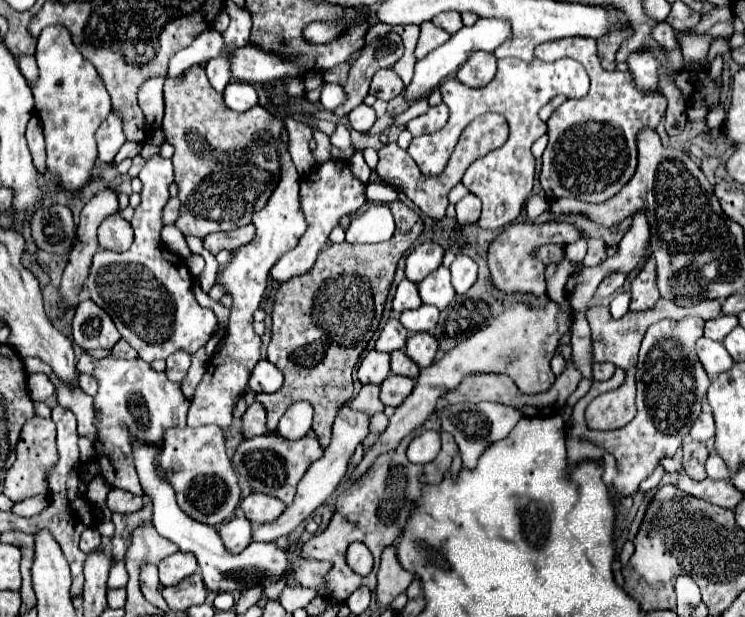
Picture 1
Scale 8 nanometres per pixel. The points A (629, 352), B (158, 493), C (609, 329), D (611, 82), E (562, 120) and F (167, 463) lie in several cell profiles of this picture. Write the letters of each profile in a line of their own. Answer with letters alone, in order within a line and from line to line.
A C
B
D E
F

